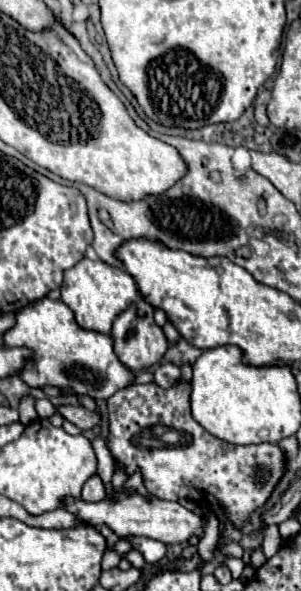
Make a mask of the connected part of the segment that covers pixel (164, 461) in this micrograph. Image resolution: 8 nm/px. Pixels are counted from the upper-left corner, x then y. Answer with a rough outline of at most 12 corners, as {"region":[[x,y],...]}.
{"region":[[190,384],[108,398],[108,450],[160,500],[242,522],[284,474],[190,414]]}

